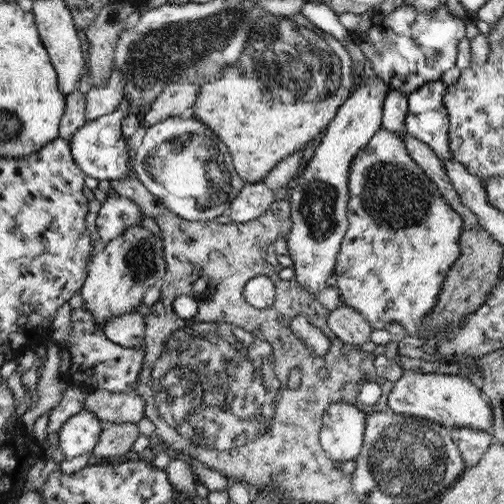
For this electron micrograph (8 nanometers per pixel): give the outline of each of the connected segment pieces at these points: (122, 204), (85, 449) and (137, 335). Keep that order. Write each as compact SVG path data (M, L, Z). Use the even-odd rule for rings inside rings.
M113 192L102 203L96 220L96 229L101 241L110 242L118 239L132 225L138 225L144 217L139 207L128 197Z
M84 408L78 414L71 416L57 432L64 458L72 460L77 456L94 452L103 427L104 424L99 417Z
M136 311L124 316L115 316L104 323L103 334L114 344L124 348L145 348L146 317Z

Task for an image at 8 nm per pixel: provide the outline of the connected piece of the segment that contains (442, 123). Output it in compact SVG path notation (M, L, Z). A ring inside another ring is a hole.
M436 80L422 85L417 91L411 92L407 99L408 114L406 114L404 126L405 133L424 141L424 144L427 144L439 155L440 160L456 161L449 148L449 116L443 105L443 96L447 86L441 80Z

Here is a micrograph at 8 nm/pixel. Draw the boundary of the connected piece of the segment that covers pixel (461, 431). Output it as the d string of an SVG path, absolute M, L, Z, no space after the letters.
M451 427L450 431L467 465L476 466L490 446L490 435L486 431L470 427Z

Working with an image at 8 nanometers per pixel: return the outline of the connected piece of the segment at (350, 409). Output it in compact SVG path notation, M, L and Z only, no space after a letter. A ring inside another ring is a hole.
M346 401L330 403L325 414L319 432L320 448L342 463L355 460L363 450L367 414Z

